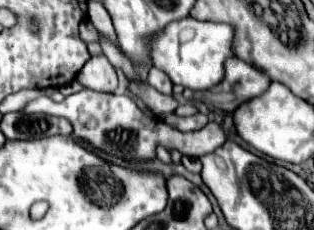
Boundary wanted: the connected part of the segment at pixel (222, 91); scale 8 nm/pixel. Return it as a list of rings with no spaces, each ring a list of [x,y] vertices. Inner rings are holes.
[[[227,59],[227,79],[213,87],[211,91],[195,93],[193,99],[201,99],[203,103],[217,107],[221,111],[235,111],[243,103],[261,97],[271,85],[271,77],[243,59]]]

